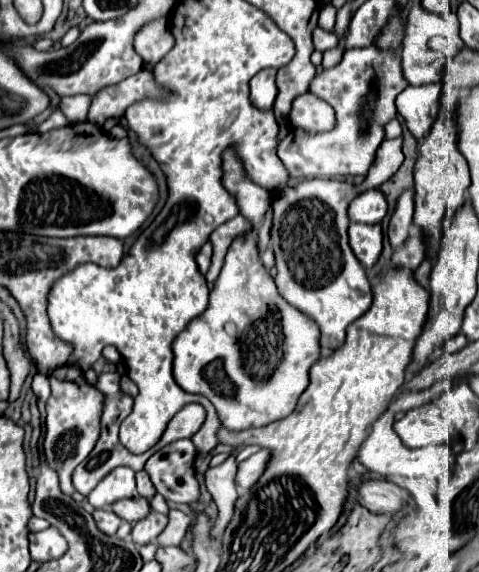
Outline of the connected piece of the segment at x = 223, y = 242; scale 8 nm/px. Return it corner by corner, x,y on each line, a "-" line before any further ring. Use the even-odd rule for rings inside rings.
236,216
236,218
232,218
232,220
224,222
222,226
218,226
218,228
212,232
210,242
212,242
212,246
214,246
214,256
212,256
212,266
210,266
208,274
206,274
206,280
208,280
208,282
214,282
214,280
218,278
220,268
222,268
222,264
224,264
224,256
226,256
230,244
232,244
234,238
236,238
240,232
244,232
246,228
248,228
246,218

